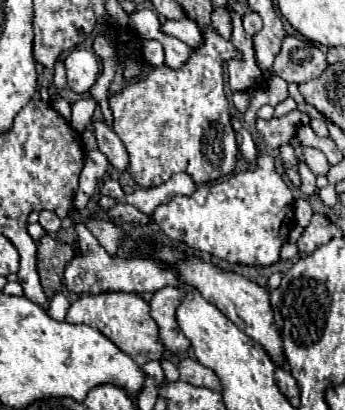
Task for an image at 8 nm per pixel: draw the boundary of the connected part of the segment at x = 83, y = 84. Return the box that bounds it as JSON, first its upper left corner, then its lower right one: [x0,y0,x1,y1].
[64,49,100,93]

